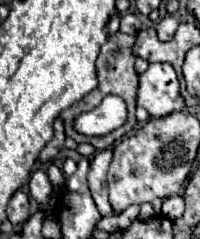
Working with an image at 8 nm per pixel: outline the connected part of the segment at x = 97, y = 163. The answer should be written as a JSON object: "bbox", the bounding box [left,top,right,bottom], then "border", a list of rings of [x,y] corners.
{"bbox":[88,151,112,215],"border":[[[98,151],[94,159],[90,161],[90,171],[88,171],[88,187],[92,191],[92,199],[100,211],[100,215],[112,215],[112,207],[108,203],[108,183],[106,183],[106,173],[108,165],[112,159],[112,151]]]}

